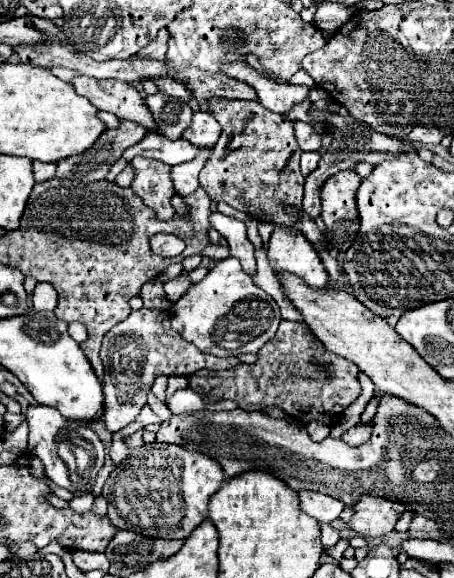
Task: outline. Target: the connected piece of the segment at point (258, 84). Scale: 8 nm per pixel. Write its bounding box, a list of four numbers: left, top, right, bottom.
[222,61,308,115]

